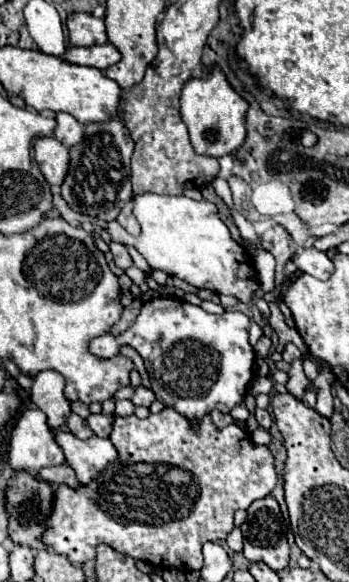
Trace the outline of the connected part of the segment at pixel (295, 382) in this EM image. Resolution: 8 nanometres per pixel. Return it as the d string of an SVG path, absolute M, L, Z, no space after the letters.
M297 359L297 361L291 363L291 369L289 369L287 377L289 377L289 381L285 383L287 391L291 395L295 395L297 399L301 399L303 397L303 389L309 387L309 381L307 381L307 377L303 373L303 361L301 359Z

